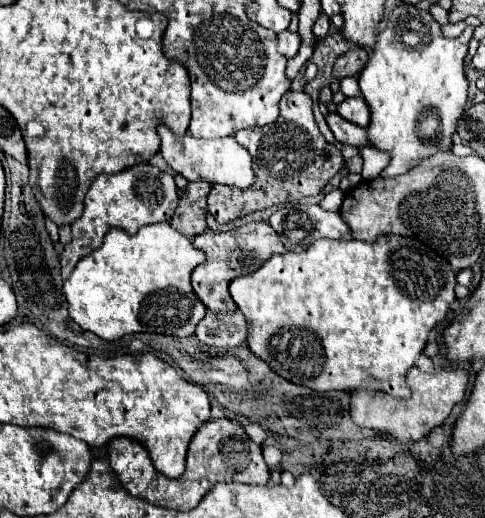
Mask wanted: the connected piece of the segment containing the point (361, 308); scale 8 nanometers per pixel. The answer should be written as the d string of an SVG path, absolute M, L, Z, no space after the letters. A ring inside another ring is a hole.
M381 236L377 240L377 244L369 244L369 242L361 242L361 240L317 240L313 246L309 246L305 252L295 254L295 252L287 252L287 254L277 254L271 260L267 260L257 272L249 274L249 276L241 276L237 280L231 282L231 298L235 300L237 308L241 310L241 314L245 316L247 322L247 346L249 350L259 356L261 360L265 360L269 364L269 368L273 372L277 372L281 378L299 384L299 386L307 386L311 390L317 392L329 392L329 390L357 390L357 388L367 388L367 390L377 390L377 392L385 392L393 398L401 398L405 400L409 396L409 388L405 384L405 374L409 372L409 368L413 368L415 360L421 356L425 342L427 342L427 334L435 328L435 324L439 320L445 318L449 304L455 300L455 272L451 270L449 262L439 258L431 248L427 248L425 244L421 244L415 238L401 238L401 236Z

